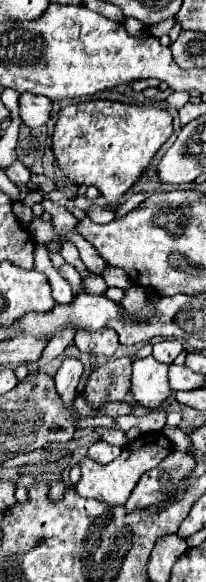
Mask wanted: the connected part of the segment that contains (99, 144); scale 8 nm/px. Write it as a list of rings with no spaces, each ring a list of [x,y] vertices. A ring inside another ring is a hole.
[[[89,100],[59,110],[51,152],[73,184],[95,186],[109,206],[133,188],[157,150],[173,134],[171,114],[155,106],[133,106],[113,100]]]

